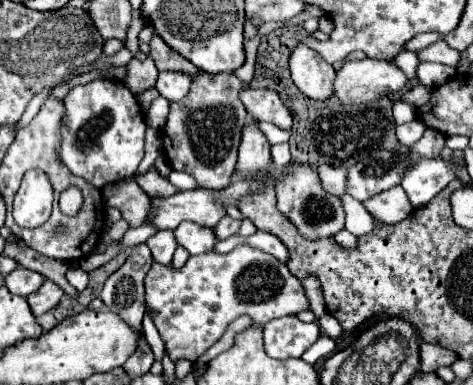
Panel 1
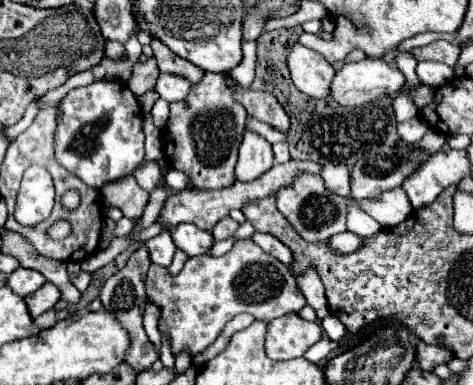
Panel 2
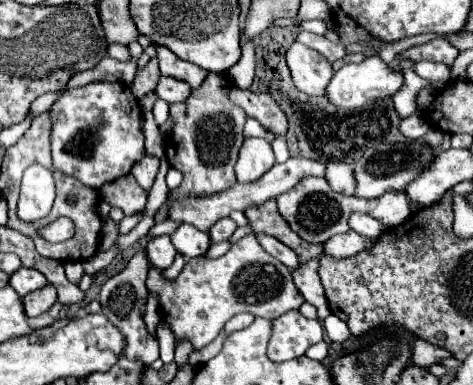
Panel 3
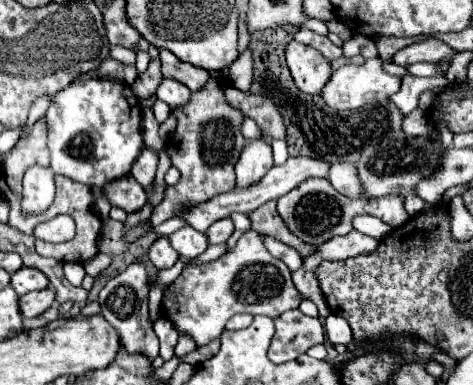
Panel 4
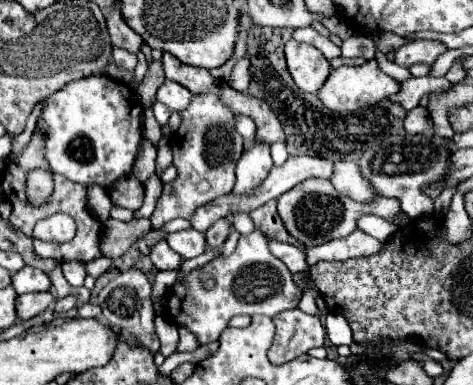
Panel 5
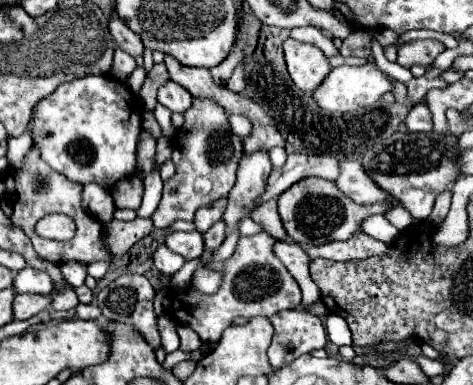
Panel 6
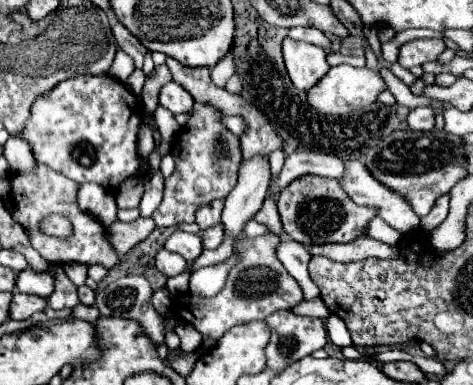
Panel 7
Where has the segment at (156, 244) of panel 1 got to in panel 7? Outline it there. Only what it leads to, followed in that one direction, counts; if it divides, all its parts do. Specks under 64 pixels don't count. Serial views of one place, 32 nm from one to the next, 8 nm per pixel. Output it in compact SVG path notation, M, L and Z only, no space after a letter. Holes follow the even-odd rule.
M162 248L162 250L158 250L158 254L156 254L156 268L164 274L164 276L176 276L176 274L180 274L184 268L186 268L186 260L180 256L180 254L172 254L172 252L168 252L166 248Z

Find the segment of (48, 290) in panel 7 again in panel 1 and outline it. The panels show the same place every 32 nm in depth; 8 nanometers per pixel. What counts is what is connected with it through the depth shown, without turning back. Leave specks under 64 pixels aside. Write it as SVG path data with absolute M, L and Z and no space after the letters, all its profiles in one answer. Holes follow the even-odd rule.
M18 266L16 270L12 270L8 276L6 276L6 288L16 294L16 296L28 296L32 292L36 292L40 288L40 284L44 282L44 276L40 276L38 272L34 270L28 270L28 268L22 268Z

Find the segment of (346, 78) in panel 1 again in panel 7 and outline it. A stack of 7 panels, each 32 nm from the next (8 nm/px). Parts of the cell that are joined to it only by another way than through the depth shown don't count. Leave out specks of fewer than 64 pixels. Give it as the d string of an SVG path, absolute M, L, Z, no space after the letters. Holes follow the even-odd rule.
M340 64L330 68L330 72L324 76L324 80L320 80L316 88L308 90L308 102L312 104L312 108L324 114L348 114L352 110L370 106L384 90L386 90L386 82L382 80L378 70L370 70L366 66L354 68L348 64Z

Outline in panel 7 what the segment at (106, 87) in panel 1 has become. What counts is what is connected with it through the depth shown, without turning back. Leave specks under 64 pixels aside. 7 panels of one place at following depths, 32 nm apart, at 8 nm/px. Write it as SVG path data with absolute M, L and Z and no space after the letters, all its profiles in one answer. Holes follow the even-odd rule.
M88 74L64 80L48 96L40 96L32 104L32 114L20 136L30 142L38 162L78 184L96 182L114 190L126 178L142 172L136 148L140 124L140 102L122 82L112 80L108 74Z

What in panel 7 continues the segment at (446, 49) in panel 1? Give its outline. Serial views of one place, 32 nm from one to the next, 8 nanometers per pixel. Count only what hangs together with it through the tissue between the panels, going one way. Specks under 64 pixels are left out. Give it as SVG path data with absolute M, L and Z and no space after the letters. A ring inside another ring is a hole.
M430 38L412 40L400 48L398 64L404 68L412 68L416 64L422 66L426 62L436 60L444 50L446 50L446 44L442 40L430 40Z

